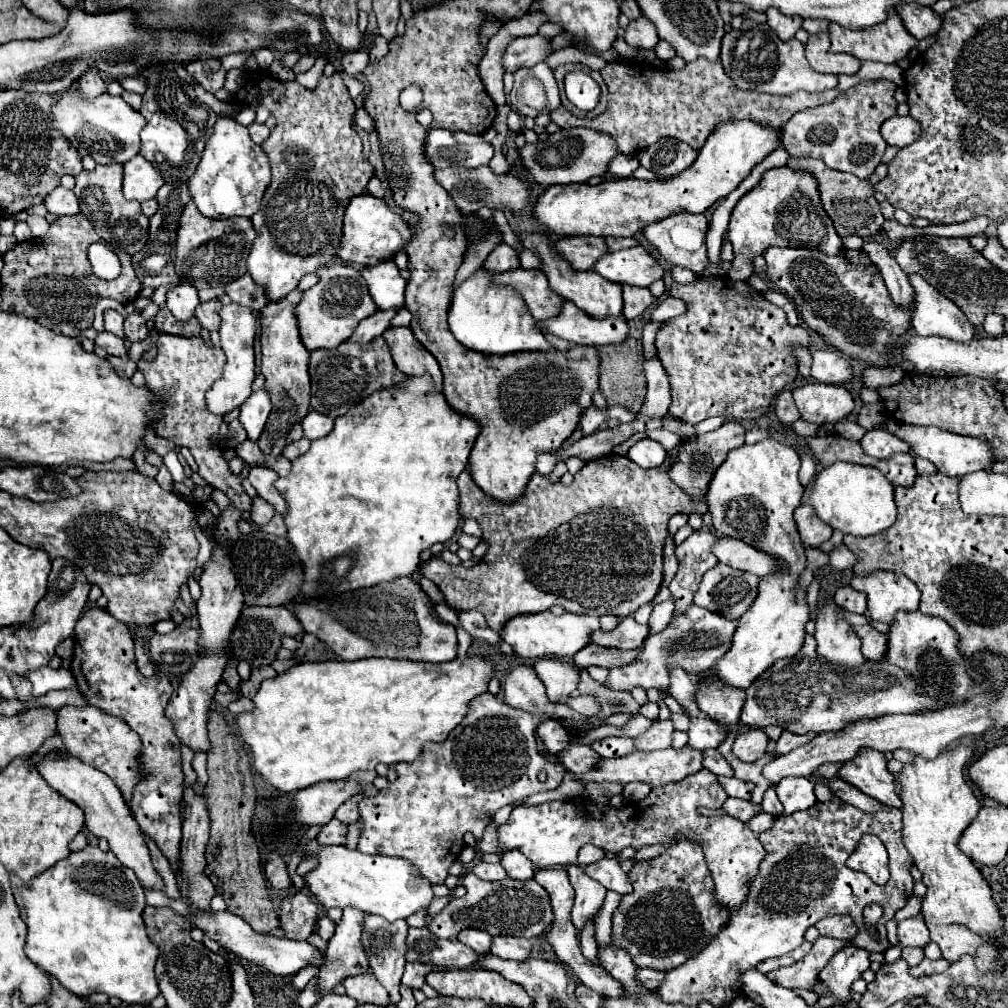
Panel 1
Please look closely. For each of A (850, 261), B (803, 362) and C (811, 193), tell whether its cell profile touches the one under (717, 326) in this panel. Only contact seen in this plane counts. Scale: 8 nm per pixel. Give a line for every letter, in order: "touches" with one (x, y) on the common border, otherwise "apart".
A: touches (806, 327)
B: touches (793, 355)
C: touches (734, 280)

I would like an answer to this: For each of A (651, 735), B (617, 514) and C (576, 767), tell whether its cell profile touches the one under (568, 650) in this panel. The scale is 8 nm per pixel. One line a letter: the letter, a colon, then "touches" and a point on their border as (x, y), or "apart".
A: apart
B: touches (520, 614)
C: apart

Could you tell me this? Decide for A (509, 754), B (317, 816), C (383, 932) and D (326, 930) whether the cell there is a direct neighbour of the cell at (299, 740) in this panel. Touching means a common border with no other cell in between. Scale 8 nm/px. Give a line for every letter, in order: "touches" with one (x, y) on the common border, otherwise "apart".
A: touches (464, 716)
B: touches (322, 781)
C: apart
D: apart

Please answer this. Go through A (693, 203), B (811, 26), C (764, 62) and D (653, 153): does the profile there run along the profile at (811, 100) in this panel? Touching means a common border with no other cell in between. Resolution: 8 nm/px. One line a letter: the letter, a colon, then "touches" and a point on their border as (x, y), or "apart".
A: touches (738, 119)
B: apart
C: touches (766, 92)
D: touches (669, 137)

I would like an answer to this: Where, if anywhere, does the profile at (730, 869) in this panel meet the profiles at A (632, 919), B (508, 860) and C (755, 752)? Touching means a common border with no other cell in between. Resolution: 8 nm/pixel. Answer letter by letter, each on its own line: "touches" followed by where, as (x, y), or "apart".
A: touches (709, 874)
B: touches (523, 854)
C: apart

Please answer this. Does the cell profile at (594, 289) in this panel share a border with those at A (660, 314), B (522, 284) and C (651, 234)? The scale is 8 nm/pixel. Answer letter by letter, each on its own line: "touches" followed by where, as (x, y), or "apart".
A: apart
B: touches (550, 286)
C: apart

